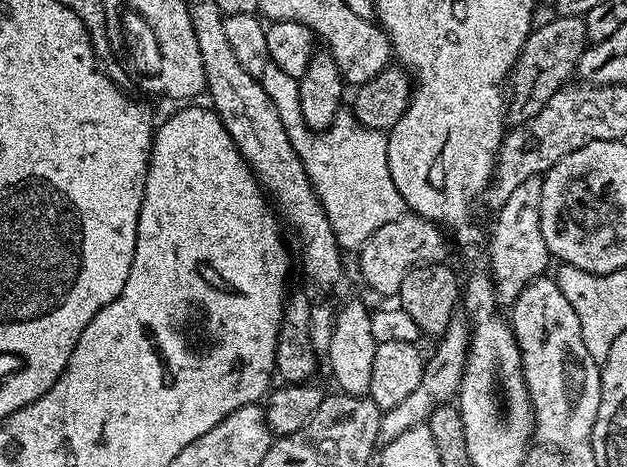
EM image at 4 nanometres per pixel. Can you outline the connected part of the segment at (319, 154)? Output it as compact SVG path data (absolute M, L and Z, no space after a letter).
M270 62L260 76L260 82L264 93L276 105L288 141L303 163L314 194L322 203L332 233L343 252L357 252L380 225L388 225L388 221L396 221L396 217L407 214L400 189L396 189L392 173L388 173L388 141L383 132L366 127L350 109L339 110L326 130L314 131L307 127L300 113L298 80L288 77L288 73Z

